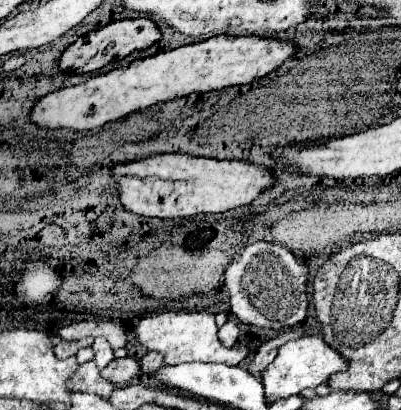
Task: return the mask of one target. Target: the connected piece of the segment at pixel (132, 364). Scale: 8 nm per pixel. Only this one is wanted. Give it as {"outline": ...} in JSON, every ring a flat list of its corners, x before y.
{"outline":[[125,356,113,360,107,368,103,368,101,376,109,380,113,386,117,386,117,384,127,384,137,372,139,372,139,362,131,356]]}

